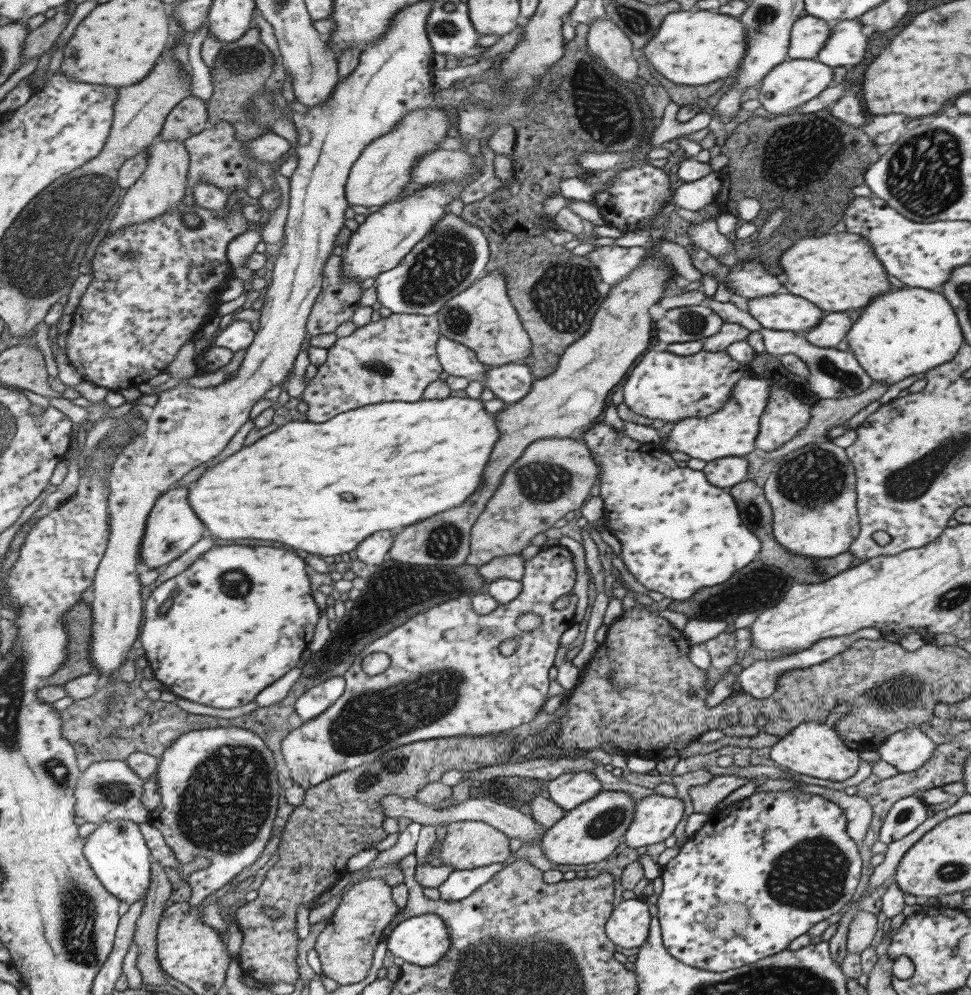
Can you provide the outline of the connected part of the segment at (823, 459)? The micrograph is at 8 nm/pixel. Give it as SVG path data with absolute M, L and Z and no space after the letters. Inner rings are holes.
M819 440L785 454L775 462L762 490L772 512L773 536L779 546L787 548L786 554L815 560L835 558L847 551L859 532L855 506L855 471L844 449L829 440Z

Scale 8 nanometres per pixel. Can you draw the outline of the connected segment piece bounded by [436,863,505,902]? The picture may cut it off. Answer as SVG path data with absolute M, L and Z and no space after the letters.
M495 863L479 868L455 869L436 888L439 891L440 900L447 902L463 900L463 898L470 896L473 890L497 874L504 866L505 863Z

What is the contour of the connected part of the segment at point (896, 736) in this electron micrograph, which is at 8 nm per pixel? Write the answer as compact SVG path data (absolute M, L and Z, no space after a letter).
M904 728L890 734L877 748L878 756L881 760L894 766L899 773L910 773L917 770L932 755L935 745L918 728Z

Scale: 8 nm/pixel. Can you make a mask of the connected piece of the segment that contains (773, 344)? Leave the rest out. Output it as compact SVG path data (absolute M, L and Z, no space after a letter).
M759 327L758 333L761 334L766 354L779 356L791 353L798 356L806 364L808 368L806 379L815 399L855 396L867 390L872 383L872 380L865 374L863 368L859 366L850 350L841 351L835 349L835 347L819 348L807 342L803 335L798 335L791 331L778 331Z

